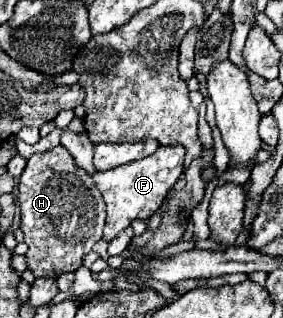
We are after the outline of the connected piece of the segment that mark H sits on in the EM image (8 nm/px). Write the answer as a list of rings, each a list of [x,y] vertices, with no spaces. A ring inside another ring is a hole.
[[[63,146],[33,154],[27,160],[27,168],[19,178],[17,200],[21,206],[21,230],[25,244],[29,244],[25,256],[35,278],[57,278],[65,272],[75,272],[83,256],[103,238],[103,196],[93,178],[75,164],[73,156]]]

